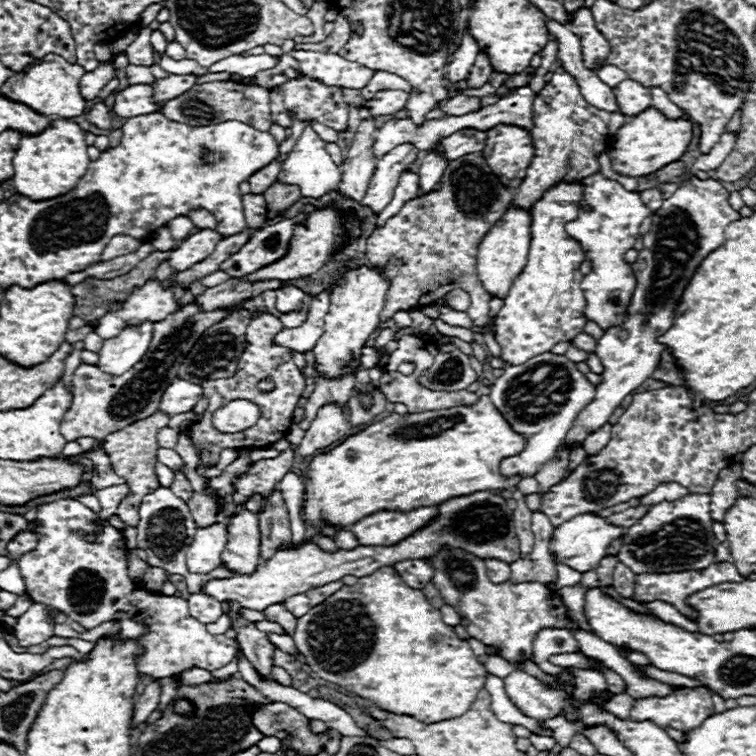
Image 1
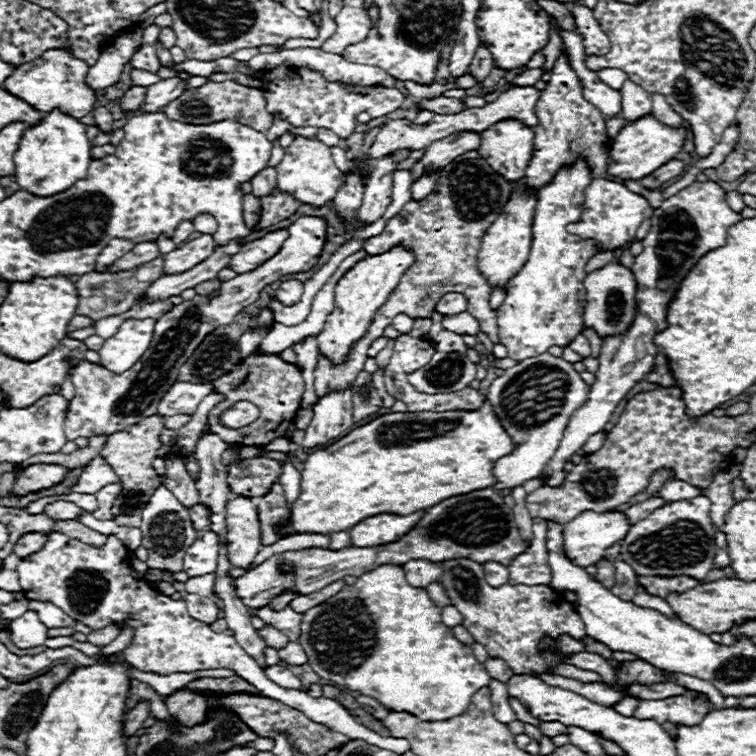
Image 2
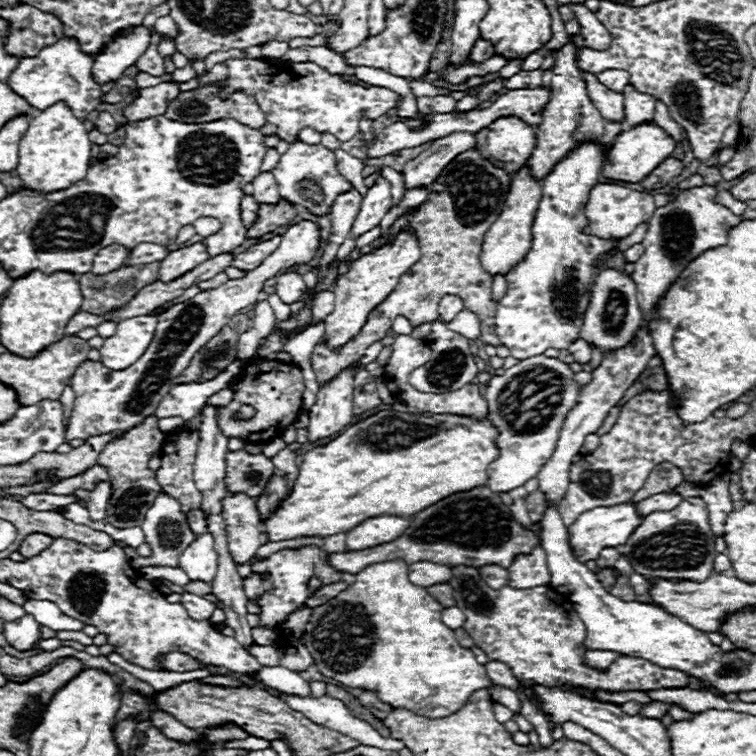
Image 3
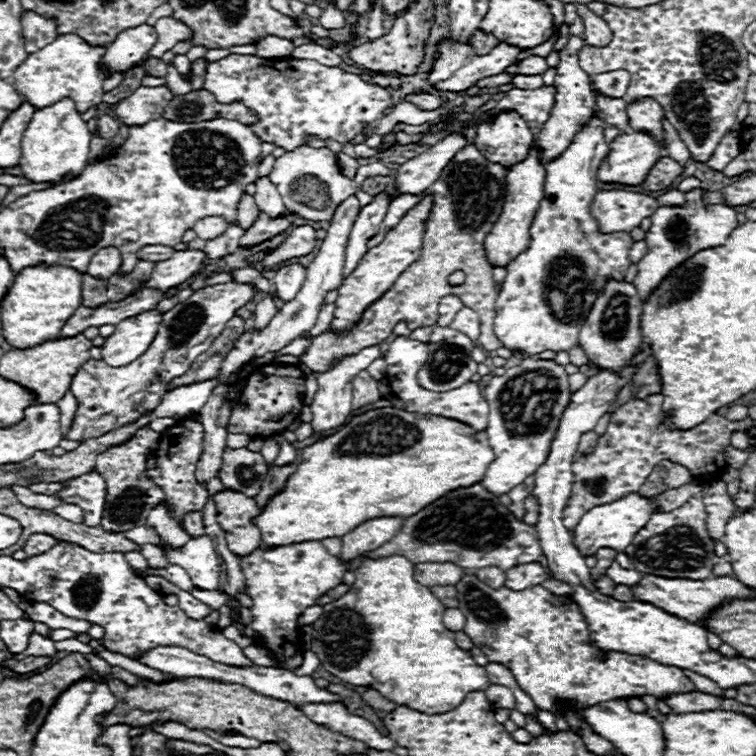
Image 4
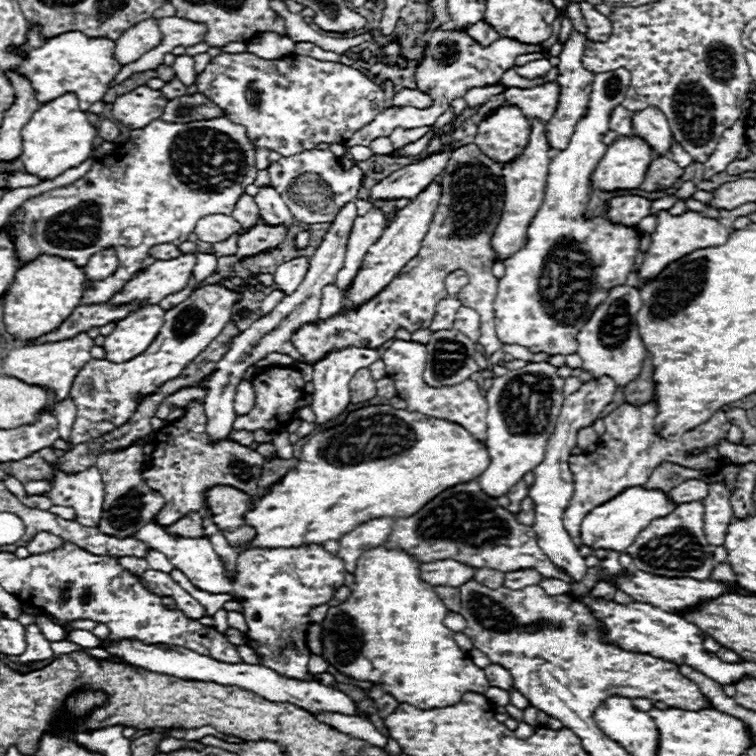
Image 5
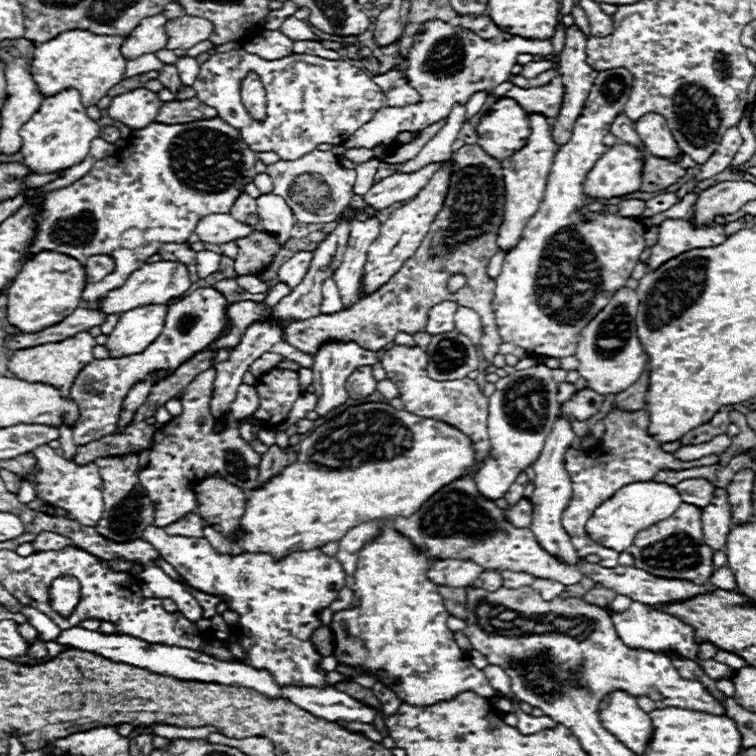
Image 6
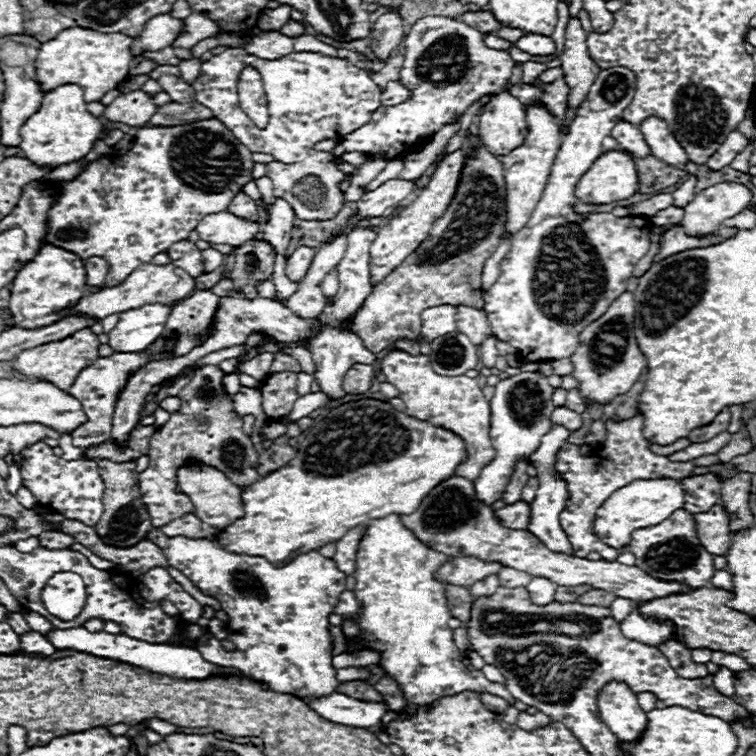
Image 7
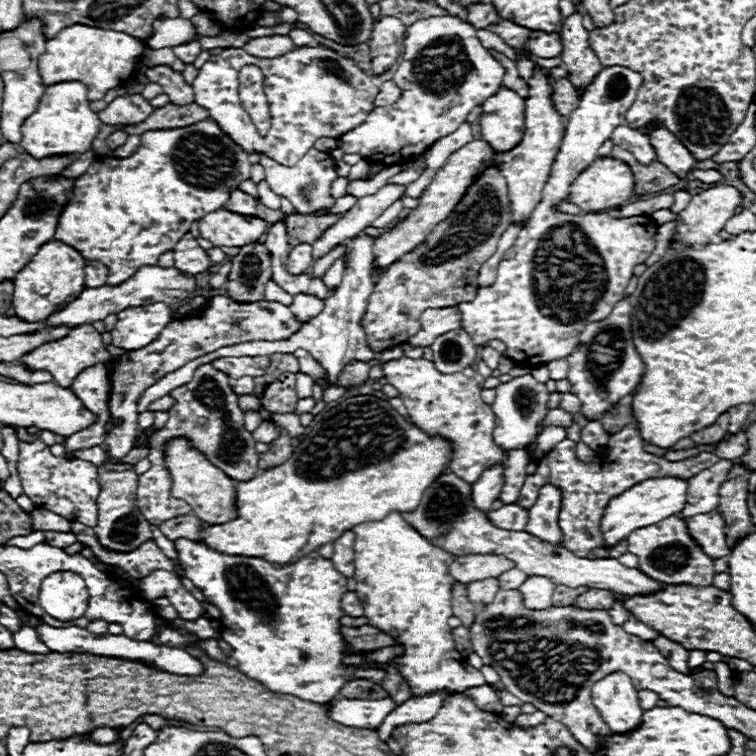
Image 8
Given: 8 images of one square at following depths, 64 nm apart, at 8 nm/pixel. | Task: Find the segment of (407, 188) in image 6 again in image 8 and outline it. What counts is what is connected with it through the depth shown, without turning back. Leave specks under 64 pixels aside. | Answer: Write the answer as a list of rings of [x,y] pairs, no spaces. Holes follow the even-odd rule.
[[[386,184],[376,194],[360,198],[352,210],[348,210],[332,228],[328,228],[314,244],[314,260],[330,252],[336,244],[346,242],[350,236],[358,236],[372,220],[376,220],[390,204],[404,196],[406,186],[400,184]]]

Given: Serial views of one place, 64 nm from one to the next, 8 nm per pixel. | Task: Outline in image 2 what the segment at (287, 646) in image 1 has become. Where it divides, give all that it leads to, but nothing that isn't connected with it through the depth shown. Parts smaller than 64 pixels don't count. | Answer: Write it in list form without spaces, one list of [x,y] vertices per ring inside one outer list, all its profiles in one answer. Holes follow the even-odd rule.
[[[266,625],[264,628],[257,630],[258,635],[265,640],[269,647],[281,649],[289,643],[289,639],[278,629]]]

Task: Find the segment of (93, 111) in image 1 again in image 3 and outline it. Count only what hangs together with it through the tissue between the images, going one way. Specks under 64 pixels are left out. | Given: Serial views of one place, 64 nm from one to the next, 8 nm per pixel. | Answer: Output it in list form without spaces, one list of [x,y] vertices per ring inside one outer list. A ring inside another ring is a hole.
[[[100,112],[94,124],[96,124],[96,128],[98,128],[102,134],[112,134],[112,132],[118,128],[116,120],[114,120],[108,112]]]

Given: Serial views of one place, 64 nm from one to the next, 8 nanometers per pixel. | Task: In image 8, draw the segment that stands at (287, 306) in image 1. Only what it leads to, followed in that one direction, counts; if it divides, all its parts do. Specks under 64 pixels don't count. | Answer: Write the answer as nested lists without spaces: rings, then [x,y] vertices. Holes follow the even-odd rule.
[[[296,246],[288,258],[288,272],[298,276],[304,274],[312,264],[312,246]]]

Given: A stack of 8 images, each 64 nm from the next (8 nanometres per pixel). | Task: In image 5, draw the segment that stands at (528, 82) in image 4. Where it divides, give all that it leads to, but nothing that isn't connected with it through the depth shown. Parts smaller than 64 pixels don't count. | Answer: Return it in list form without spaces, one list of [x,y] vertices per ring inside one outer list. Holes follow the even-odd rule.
[[[492,86],[492,88],[472,88],[466,92],[464,100],[468,102],[468,106],[482,106],[490,96],[504,92],[504,86]]]

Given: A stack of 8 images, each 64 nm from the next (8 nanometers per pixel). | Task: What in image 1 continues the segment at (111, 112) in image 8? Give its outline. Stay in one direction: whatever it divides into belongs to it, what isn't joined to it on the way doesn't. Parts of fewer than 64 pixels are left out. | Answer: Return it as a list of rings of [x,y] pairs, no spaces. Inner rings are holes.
[[[170,74],[170,76],[166,76],[166,78],[162,78],[162,80],[156,82],[154,96],[156,96],[156,100],[160,100],[164,104],[164,102],[168,102],[168,100],[184,94],[186,90],[190,90],[196,84],[198,78],[200,76],[196,76],[196,74],[184,74],[184,76]]]

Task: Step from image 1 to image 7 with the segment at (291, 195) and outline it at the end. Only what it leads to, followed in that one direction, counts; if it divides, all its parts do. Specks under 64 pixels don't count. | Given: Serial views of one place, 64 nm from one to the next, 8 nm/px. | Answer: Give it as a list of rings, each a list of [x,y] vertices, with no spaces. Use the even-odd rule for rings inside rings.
[[[248,240],[236,248],[236,264],[232,268],[232,280],[246,298],[256,298],[256,280],[268,280],[274,270],[276,252],[266,240]]]

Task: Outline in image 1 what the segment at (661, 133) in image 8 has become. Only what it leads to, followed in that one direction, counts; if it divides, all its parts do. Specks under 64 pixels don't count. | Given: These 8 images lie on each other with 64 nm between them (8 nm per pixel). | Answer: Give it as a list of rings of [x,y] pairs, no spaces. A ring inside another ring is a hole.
[[[622,80],[612,90],[618,102],[618,110],[624,112],[624,116],[636,116],[636,112],[642,112],[650,106],[650,90],[636,80]]]

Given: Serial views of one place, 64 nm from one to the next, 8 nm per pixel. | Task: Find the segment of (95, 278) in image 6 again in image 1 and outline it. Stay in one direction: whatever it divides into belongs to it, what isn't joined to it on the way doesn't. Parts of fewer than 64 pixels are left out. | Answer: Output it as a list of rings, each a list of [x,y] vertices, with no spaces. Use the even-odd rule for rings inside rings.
[[[118,234],[118,236],[114,236],[114,238],[108,242],[108,246],[104,248],[100,260],[112,260],[112,258],[116,258],[116,256],[124,256],[124,254],[136,252],[142,244],[144,244],[144,240],[138,240],[138,238],[126,236],[126,234]]]

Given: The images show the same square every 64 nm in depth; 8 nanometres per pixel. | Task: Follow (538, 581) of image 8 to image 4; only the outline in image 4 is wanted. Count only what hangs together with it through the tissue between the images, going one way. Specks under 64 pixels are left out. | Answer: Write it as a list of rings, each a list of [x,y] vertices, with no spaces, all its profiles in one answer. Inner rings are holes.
[[[548,580],[548,582],[544,582],[542,584],[546,590],[550,590],[552,594],[556,594],[556,596],[570,596],[572,594],[572,590],[570,590],[570,586],[568,584],[564,584],[564,582],[554,582],[554,580]]]

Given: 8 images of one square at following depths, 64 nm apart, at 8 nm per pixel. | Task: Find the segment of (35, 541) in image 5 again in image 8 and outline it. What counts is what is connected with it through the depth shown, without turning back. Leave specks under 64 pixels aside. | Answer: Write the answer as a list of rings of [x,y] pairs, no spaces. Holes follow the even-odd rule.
[[[44,532],[44,544],[56,546],[56,548],[66,548],[76,542],[76,536],[72,532]]]

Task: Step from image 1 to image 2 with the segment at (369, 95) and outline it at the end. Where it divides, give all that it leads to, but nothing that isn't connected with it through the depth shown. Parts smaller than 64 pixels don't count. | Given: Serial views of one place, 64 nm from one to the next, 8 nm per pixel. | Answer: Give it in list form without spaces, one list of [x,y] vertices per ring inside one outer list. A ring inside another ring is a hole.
[[[404,82],[404,88],[408,90],[410,98],[416,98],[416,100],[422,100],[422,98],[428,98],[428,96],[430,96],[428,86],[420,86],[420,84],[412,84],[412,82]]]

